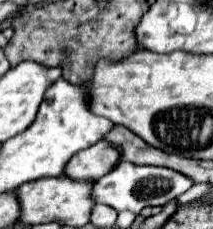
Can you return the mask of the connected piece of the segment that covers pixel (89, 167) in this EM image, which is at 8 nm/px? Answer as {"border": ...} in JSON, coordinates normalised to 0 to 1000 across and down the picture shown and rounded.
{"border":[[[484,607],[390,659],[371,659],[305,729],[305,764],[343,782],[465,782],[568,712],[559,651],[502,633]]]}

